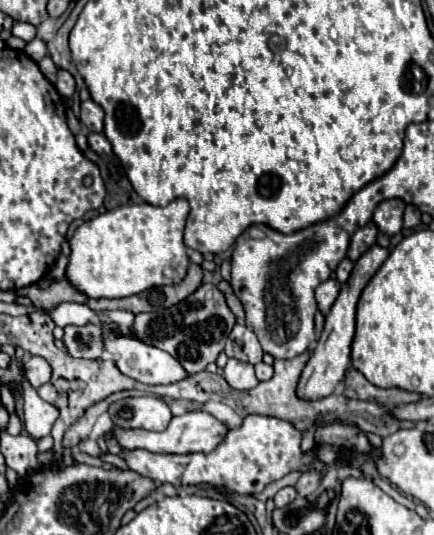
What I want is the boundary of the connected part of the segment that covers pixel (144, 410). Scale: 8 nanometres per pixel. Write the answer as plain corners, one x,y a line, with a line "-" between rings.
153,395
127,397
109,407
109,415
117,429
147,429
163,431
171,421
169,405

